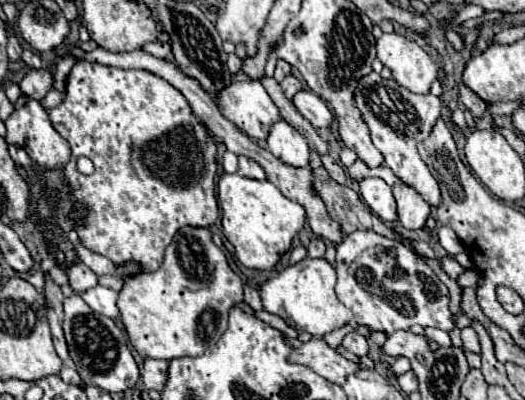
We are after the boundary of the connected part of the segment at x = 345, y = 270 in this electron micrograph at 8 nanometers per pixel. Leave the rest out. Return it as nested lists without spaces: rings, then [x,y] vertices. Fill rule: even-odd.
[[[353,231],[337,245],[335,271],[339,277],[335,287],[339,301],[345,303],[355,313],[355,321],[359,325],[367,325],[371,331],[393,333],[399,329],[409,329],[411,325],[421,325],[421,327],[429,325],[429,327],[439,327],[443,331],[453,329],[447,287],[439,281],[435,271],[427,263],[423,263],[413,251],[409,251],[403,243],[391,241],[383,235],[377,235],[375,231]]]

